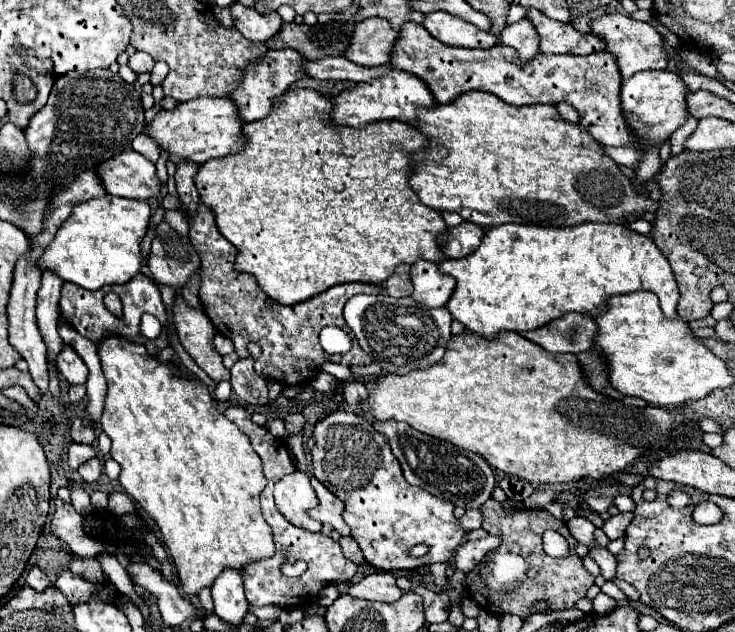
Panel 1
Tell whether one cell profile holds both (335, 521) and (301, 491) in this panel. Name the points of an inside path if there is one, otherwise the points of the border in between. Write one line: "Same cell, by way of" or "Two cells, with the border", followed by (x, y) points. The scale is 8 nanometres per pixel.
Two cells, with the border (310, 478), (311, 485), (313, 485), (314, 492), (318, 497), (318, 505), (315, 508), (309, 509), (307, 515), (323, 525)

